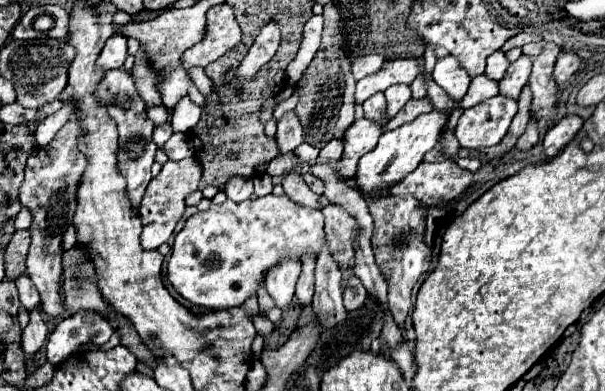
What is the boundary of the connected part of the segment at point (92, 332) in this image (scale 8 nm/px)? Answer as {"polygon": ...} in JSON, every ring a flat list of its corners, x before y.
{"polygon":[[78,311,76,315,64,319,48,339,46,359,52,365,62,363,70,353,74,353,84,343,104,345,112,335,110,323,96,311]]}

